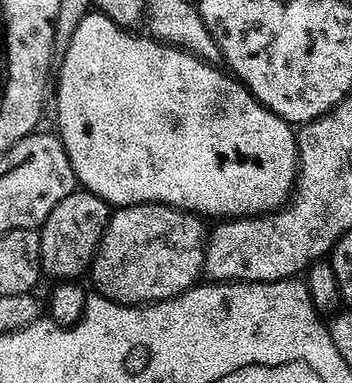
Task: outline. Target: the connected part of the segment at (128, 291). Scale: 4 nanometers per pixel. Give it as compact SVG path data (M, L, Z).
M155 203L153 205L132 205L129 207L122 207L117 210L110 218L110 226L106 229L106 236L102 239L102 247L100 250L101 260L106 260L106 269L110 272L110 277L114 280L114 285L119 289L120 292L123 293L123 298L129 299L134 303L157 303L162 301L162 295L152 295L152 293L148 293L148 281L146 281L146 277L150 277L150 273L152 271L156 271L160 265L162 265L162 257L166 255L166 257L198 257L200 259L200 268L205 270L206 267L206 250L208 248L208 229L206 233L206 229L202 226L203 218L201 216L195 215L193 212L187 211L181 207L175 207L173 205L164 205L161 203Z

